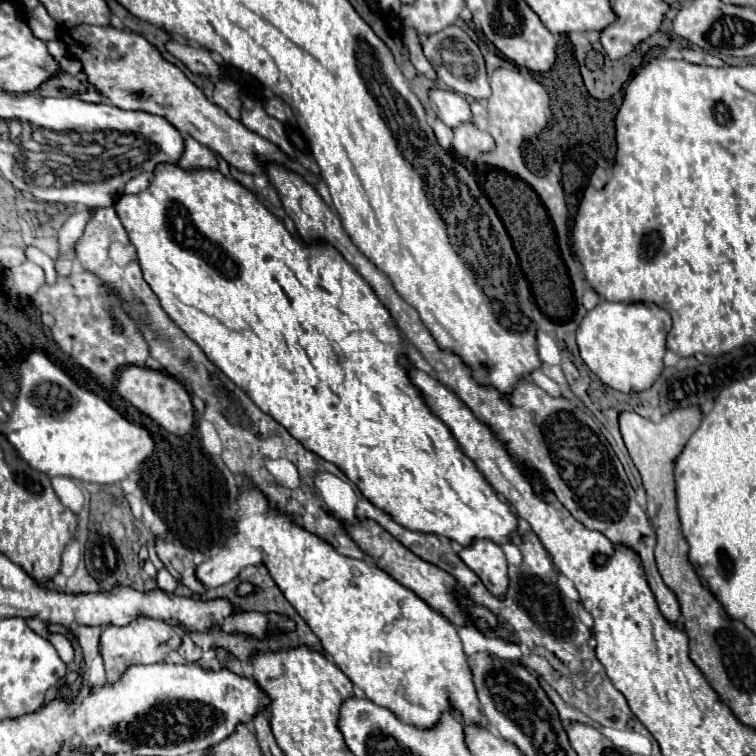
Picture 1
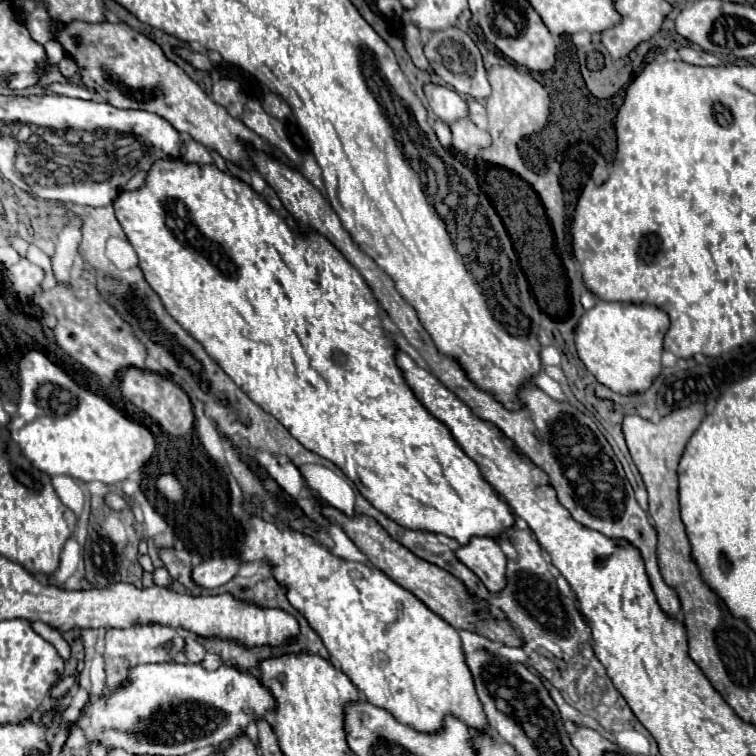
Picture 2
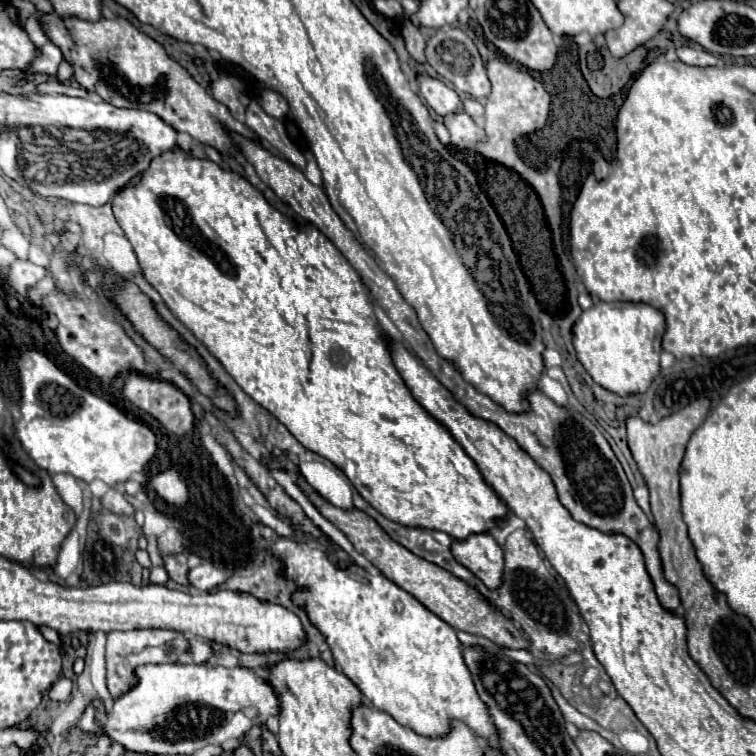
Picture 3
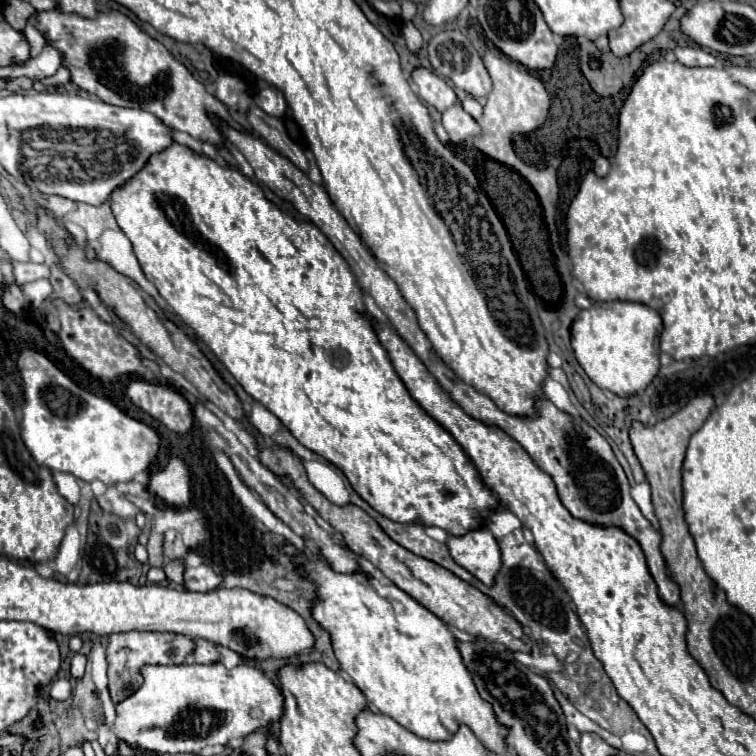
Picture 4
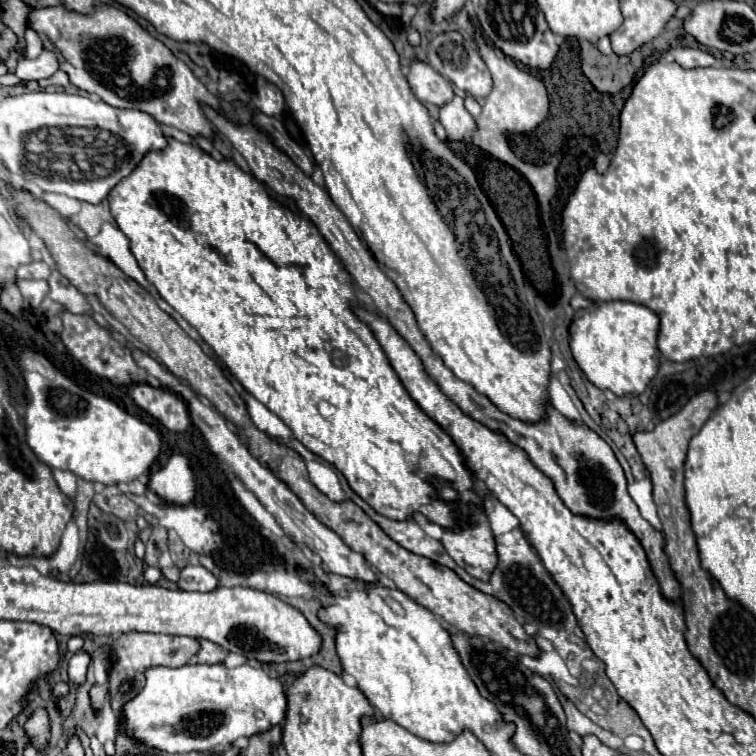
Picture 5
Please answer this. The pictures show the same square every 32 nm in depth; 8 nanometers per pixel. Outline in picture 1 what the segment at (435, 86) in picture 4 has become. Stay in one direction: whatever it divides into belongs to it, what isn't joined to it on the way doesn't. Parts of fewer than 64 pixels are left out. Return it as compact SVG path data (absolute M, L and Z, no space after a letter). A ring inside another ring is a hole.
M442 88L430 90L430 104L432 104L432 110L436 112L436 116L450 128L458 128L460 124L474 122L468 100L454 92L448 92Z

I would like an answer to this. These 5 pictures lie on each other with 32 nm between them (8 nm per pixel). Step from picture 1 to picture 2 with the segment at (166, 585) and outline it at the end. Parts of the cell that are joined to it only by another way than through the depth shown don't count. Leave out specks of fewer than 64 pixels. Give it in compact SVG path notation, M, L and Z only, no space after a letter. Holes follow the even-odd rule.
M156 568L154 570L154 582L156 586L162 586L162 588L172 588L172 576L168 576L168 570L166 568Z

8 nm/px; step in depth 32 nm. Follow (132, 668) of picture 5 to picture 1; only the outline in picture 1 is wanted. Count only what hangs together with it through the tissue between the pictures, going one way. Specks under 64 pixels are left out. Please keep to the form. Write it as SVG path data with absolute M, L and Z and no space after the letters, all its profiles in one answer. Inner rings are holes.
M138 616L136 620L132 620L126 626L108 624L108 626L104 626L104 632L100 636L100 654L104 658L106 678L112 684L132 664L154 664L154 662L162 662L164 656L168 652L176 650L178 646L180 646L180 634L172 632L168 628L168 624L164 624L162 620L152 620L148 616Z

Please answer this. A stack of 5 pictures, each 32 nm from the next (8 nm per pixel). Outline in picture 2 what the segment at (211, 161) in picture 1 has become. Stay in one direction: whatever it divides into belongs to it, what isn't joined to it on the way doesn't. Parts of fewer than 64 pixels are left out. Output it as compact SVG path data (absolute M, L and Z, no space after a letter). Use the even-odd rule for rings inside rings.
M188 140L186 152L182 154L182 162L184 162L184 164L214 164L208 148L202 146L202 144L196 142L196 140Z

